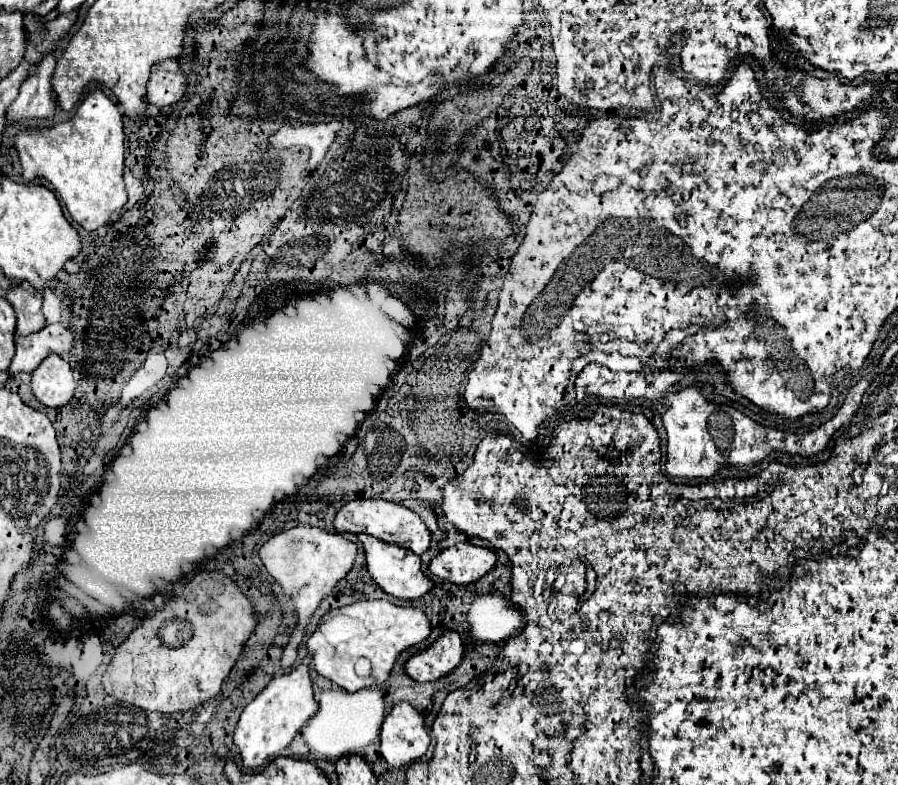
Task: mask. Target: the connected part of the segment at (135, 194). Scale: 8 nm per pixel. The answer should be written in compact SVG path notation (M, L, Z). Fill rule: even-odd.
M130 172L124 174L124 182L126 182L126 192L128 192L128 204L124 204L122 212L124 212L124 210L130 210L130 208L138 202L138 198L142 196L142 192L144 192L142 184L140 184Z

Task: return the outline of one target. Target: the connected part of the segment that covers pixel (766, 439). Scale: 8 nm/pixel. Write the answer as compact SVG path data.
M690 384L680 392L668 392L668 406L662 414L664 428L668 432L668 448L666 448L666 472L672 476L688 476L688 478L708 478L718 474L722 464L728 466L750 466L754 462L764 460L772 450L786 450L788 454L812 456L826 448L830 436L840 426L836 418L820 424L814 430L808 430L800 436L794 432L788 436L782 430L766 428L746 414L738 412L732 406L714 406L702 394L700 384Z

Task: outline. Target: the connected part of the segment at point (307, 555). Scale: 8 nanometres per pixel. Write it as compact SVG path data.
M296 526L288 532L276 534L260 548L260 558L268 574L280 584L284 596L288 596L296 606L298 626L290 636L290 642L282 650L280 664L282 668L290 668L296 660L298 644L302 642L304 628L308 624L308 618L318 608L320 600L334 592L334 586L340 578L346 576L346 572L352 568L356 558L356 544L346 540L342 534L332 534L320 528L312 526Z

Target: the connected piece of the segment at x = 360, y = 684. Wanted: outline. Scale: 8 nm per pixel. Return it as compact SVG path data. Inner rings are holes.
M360 600L342 606L320 618L318 628L308 638L306 648L312 656L312 668L348 692L382 684L396 656L428 638L430 622L418 608L396 606L386 600Z

